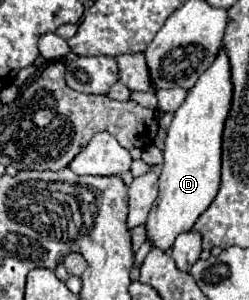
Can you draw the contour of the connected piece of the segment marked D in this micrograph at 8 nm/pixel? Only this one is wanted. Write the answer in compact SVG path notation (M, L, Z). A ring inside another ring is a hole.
M225 47L219 51L213 65L199 75L193 89L187 91L183 105L175 111L171 127L167 129L163 149L163 171L159 177L159 197L151 207L145 223L149 239L161 247L171 249L175 237L195 225L199 215L211 205L221 185L221 137L225 119L229 117L229 103L233 99L231 67Z

